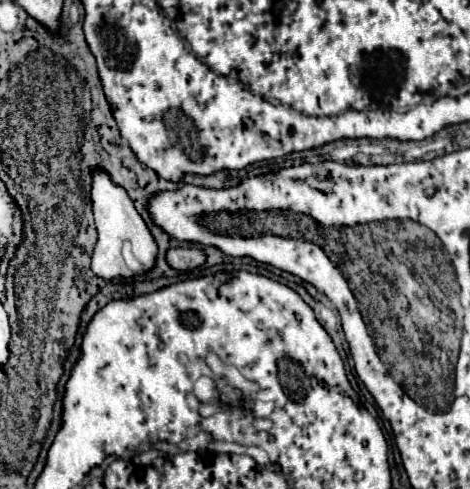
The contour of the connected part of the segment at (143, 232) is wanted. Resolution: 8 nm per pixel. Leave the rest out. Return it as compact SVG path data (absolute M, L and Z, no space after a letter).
M93 173L91 201L93 201L93 215L95 215L97 233L99 233L99 239L97 239L97 245L95 245L95 253L93 253L91 271L97 277L107 279L107 281L119 279L119 277L131 277L131 271L123 263L123 257L121 257L121 245L125 241L129 241L133 245L133 255L147 269L153 269L155 267L155 261L157 261L157 241L153 239L147 223L137 213L133 201L125 193L125 189L119 187L119 185L115 185L113 181L109 181L109 177L105 177L105 173Z

